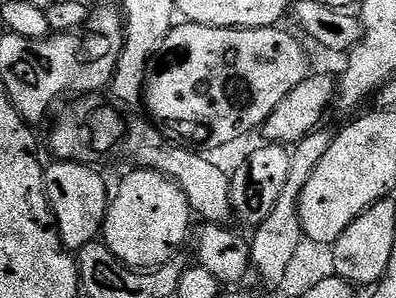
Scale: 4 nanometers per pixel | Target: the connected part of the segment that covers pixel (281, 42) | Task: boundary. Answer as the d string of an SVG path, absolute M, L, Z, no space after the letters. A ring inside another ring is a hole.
M177 23L167 39L163 39L159 56L148 70L143 105L149 108L148 116L154 122L202 125L209 132L211 144L229 145L247 136L252 129L260 130L271 111L310 72L304 47L281 27L220 29Z

